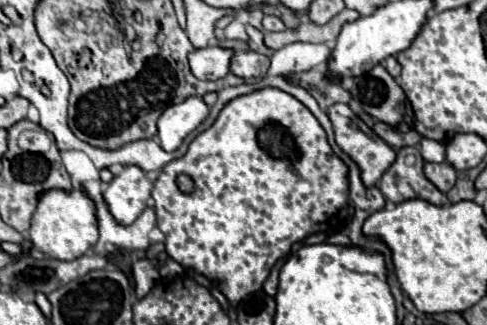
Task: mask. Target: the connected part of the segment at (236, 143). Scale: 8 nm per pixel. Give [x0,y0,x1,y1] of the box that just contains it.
[153,87,349,307]

